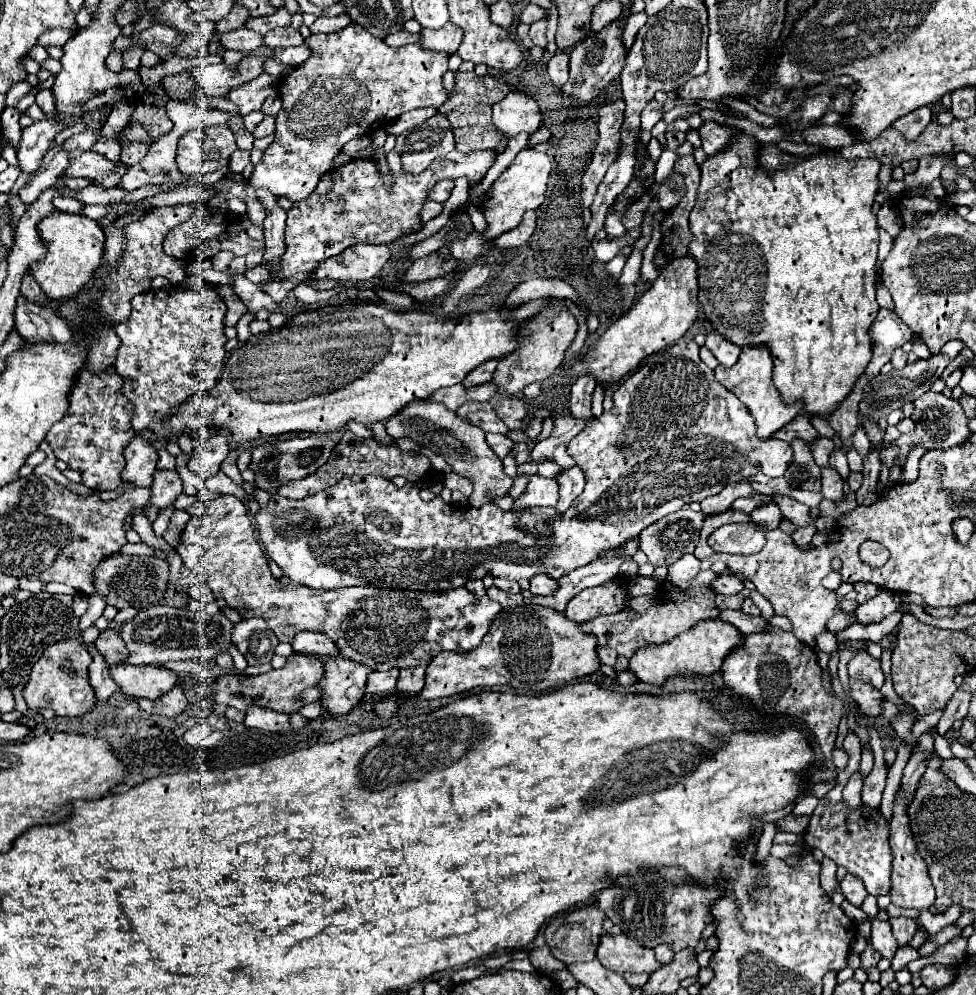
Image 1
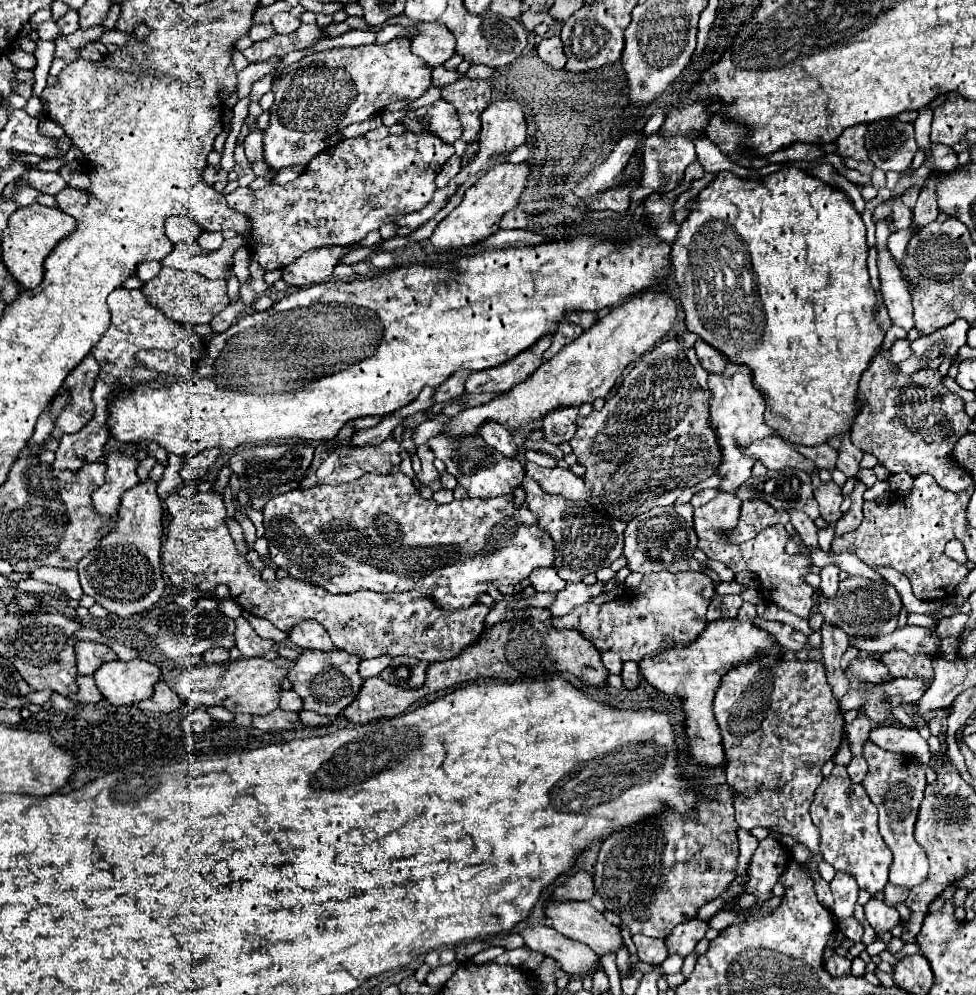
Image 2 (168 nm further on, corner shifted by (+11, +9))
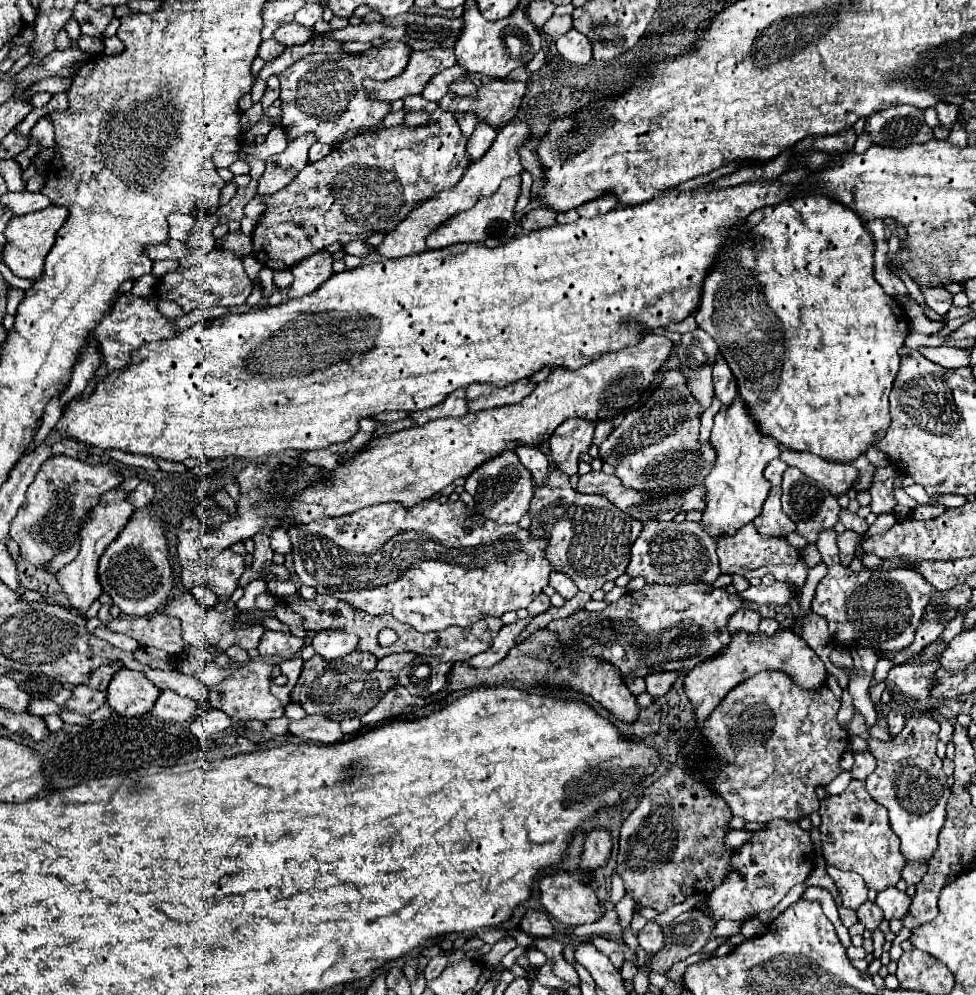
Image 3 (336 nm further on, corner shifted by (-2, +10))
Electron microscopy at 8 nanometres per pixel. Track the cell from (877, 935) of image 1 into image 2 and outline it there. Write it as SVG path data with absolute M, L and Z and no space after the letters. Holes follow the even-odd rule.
M871 897L865 905L865 919L875 931L889 931L901 923L897 909L875 897Z

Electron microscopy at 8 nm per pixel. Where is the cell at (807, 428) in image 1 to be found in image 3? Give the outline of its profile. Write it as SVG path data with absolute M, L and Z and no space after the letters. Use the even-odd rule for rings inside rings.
M858 456L858 458L852 460L850 464L858 468L858 482L854 484L854 489L856 492L867 491L872 483L872 472L874 472L874 466L866 460L866 456Z

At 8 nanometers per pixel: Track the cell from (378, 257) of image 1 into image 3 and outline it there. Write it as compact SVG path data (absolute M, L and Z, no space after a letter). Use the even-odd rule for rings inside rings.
M322 250L316 252L314 256L298 262L292 268L294 274L294 282L288 290L288 298L300 298L306 294L312 294L318 286L322 286L334 272L332 272L332 254Z

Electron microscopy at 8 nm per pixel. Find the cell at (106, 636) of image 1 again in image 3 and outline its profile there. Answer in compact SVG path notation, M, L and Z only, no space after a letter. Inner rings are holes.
M110 662L110 664L104 664L100 668L96 668L88 680L88 686L94 688L94 690L106 690L112 676L122 668L122 662Z

